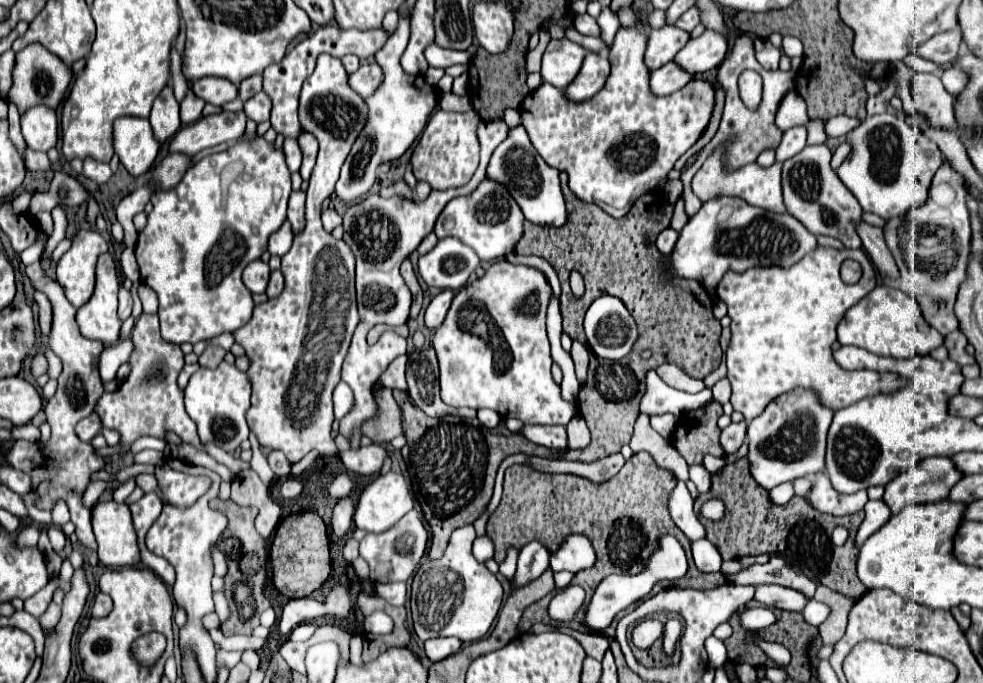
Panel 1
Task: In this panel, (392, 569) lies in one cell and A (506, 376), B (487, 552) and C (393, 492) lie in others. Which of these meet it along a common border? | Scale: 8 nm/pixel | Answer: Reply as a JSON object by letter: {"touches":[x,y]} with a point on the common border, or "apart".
{"A":"apart","B":"apart","C":{"touches":[397,521]}}

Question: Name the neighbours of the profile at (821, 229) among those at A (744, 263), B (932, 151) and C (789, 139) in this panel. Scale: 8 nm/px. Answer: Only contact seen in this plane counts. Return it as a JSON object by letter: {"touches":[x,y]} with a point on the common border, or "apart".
{"A":{"touches":[801,222]},"B":{"touches":[849,190]},"C":{"touches":[795,153]}}

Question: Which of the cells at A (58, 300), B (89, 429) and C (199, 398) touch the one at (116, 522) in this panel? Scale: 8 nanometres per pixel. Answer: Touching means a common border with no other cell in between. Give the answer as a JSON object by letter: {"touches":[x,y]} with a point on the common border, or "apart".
{"A":{"touches":[92,529]},"B":"apart","C":"apart"}

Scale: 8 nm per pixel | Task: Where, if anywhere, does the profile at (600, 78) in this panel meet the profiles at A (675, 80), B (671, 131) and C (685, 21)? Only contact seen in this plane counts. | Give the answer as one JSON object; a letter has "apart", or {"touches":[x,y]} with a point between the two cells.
{"A":"apart","B":{"touches":[595,93]},"C":"apart"}

